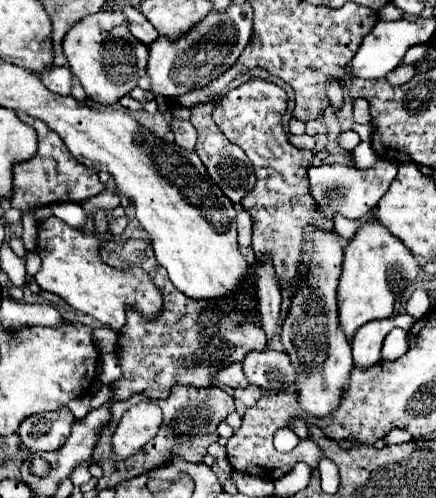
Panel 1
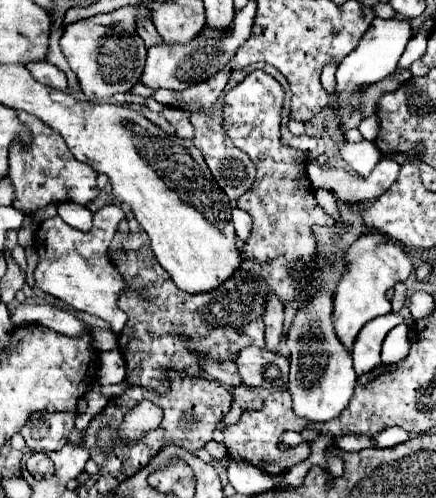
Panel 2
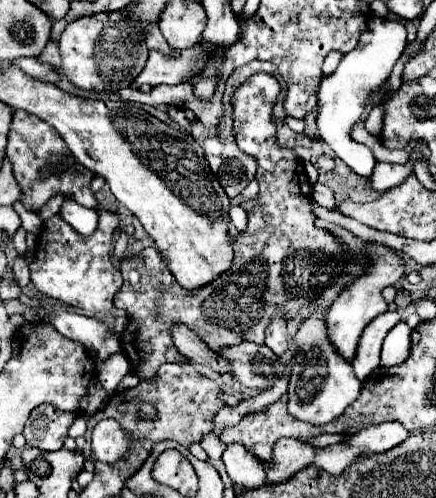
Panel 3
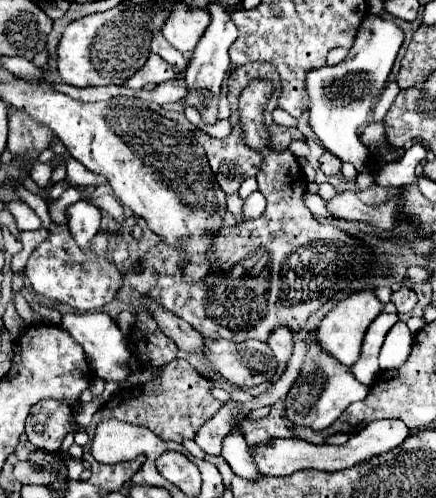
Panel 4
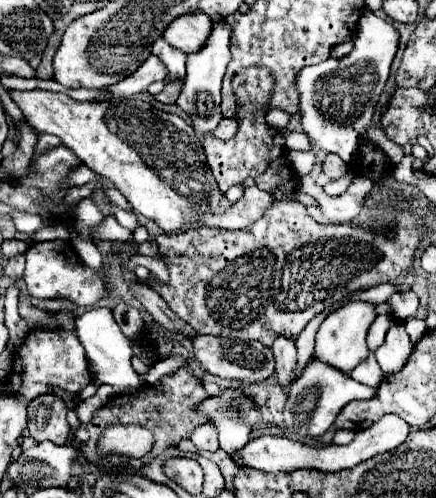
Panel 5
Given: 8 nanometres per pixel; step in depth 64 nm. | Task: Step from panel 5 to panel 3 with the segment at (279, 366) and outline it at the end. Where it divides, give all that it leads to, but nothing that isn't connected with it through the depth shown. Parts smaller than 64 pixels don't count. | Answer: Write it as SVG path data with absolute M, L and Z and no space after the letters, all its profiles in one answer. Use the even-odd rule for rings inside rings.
M274 316L272 318L272 324L268 326L268 332L266 332L266 346L282 356L288 348L288 336L286 336L286 320L284 316Z

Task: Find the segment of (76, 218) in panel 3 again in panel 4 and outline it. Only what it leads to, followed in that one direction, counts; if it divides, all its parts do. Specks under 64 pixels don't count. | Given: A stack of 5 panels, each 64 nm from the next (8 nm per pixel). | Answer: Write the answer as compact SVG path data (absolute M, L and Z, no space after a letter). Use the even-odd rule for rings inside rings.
M78 200L66 208L66 218L76 244L88 252L90 240L100 230L100 210L92 204L86 204L84 200Z

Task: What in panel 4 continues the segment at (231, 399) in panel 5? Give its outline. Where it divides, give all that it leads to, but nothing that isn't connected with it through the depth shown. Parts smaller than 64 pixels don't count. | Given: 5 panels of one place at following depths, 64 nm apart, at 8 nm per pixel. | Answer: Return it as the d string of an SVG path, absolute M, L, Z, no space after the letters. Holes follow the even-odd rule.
M230 432L224 438L224 448L222 448L222 458L228 462L232 472L244 480L256 480L260 478L260 470L256 468L256 462L252 460L250 448L240 432Z

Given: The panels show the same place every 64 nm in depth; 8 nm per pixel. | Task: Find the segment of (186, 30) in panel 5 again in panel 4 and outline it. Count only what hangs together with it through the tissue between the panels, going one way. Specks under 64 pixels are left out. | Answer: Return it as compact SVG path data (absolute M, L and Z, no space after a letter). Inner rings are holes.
M176 4L172 16L164 22L162 34L176 50L190 56L208 24L210 14L202 8L184 8L184 4Z

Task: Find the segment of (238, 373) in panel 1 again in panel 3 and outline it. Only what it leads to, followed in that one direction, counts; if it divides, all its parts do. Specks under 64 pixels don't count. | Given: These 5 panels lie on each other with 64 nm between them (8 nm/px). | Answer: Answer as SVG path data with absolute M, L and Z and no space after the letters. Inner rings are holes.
M178 324L178 326L172 326L170 330L172 330L172 338L174 338L176 348L188 360L204 364L216 374L232 374L232 372L228 372L228 362L220 360L212 350L208 350L208 346L198 338L198 334L192 332L188 326Z

